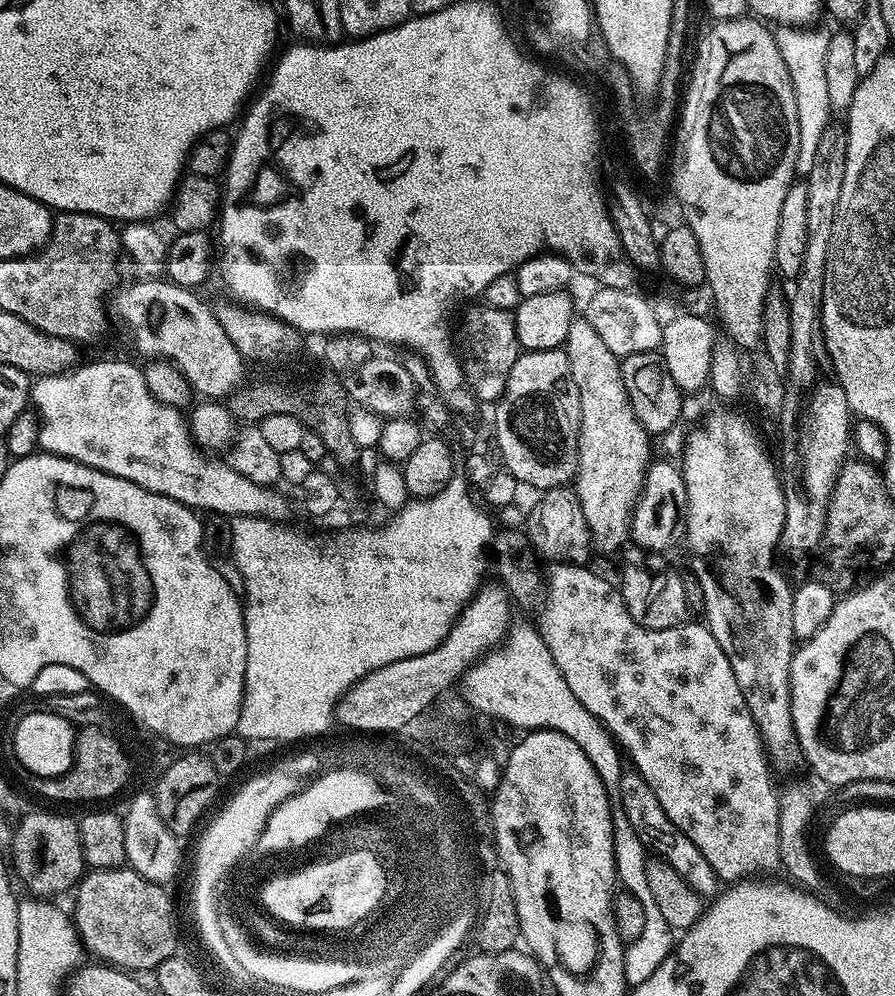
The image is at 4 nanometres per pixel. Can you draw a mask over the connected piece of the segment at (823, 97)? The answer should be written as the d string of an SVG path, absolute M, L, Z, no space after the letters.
M784 26L781 27L774 36L774 39L776 41L776 48L778 51L780 51L780 57L782 58L782 62L784 63L784 66L788 71L788 77L790 78L790 82L792 83L792 89L794 90L794 102L796 103L796 113L798 114L798 154L796 155L796 175L800 178L807 177L808 171L811 170L811 167L814 165L814 156L816 152L818 152L819 139L822 138L825 129L829 127L830 122L828 122L828 118L832 118L834 114L830 106L829 95L826 94L825 67L823 66L823 63L826 61L828 36L825 35L825 33L822 34L820 32L808 31L812 30L805 30L803 27L800 26Z

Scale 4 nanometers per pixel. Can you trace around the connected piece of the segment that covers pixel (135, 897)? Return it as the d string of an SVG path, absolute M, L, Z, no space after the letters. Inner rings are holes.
M127 866L109 868L103 873L100 880L100 889L96 892L96 884L90 878L85 879L79 885L80 890L80 920L84 923L82 928L82 940L101 956L101 961L112 966L119 966L132 974L140 974L140 971L151 973L165 960L169 959L177 951L176 928L172 925L172 900L168 897L168 891L163 885L155 884L147 880L142 874ZM148 936L160 936L160 944L164 948L156 948L152 940L145 940Z

